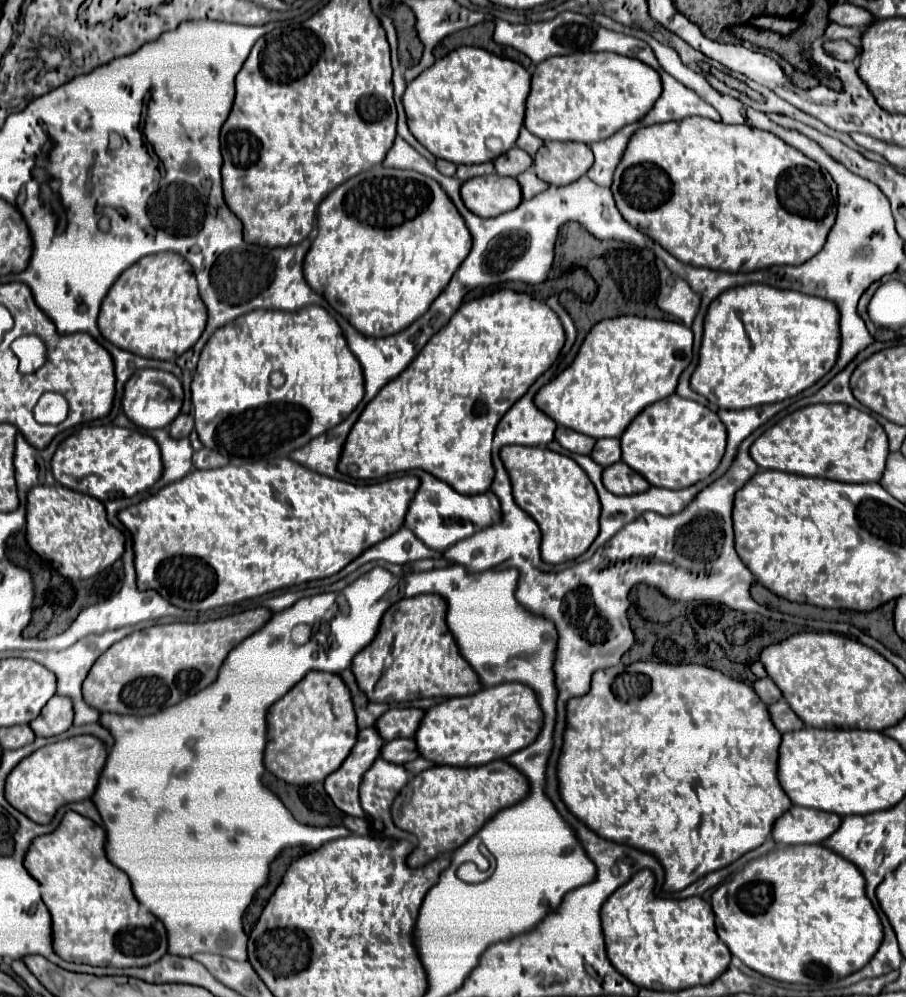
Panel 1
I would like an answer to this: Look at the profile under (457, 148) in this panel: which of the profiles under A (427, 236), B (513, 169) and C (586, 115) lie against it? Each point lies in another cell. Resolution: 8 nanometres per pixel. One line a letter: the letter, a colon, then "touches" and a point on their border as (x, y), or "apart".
A: apart
B: touches (502, 152)
C: touches (525, 99)

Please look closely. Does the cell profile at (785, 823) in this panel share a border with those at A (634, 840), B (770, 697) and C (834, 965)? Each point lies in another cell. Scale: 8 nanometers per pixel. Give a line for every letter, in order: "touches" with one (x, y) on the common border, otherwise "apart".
A: touches (778, 818)
B: apart
C: touches (798, 844)

